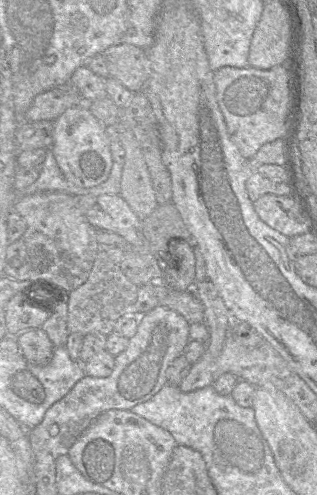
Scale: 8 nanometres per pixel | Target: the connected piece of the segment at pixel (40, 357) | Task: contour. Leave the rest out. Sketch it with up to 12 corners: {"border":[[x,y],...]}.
{"border":[[41,328],[16,340],[28,364],[44,366],[55,347]]}

